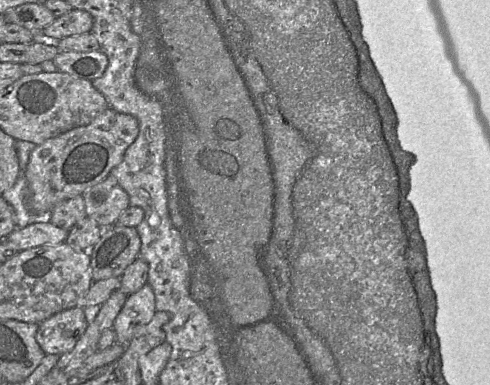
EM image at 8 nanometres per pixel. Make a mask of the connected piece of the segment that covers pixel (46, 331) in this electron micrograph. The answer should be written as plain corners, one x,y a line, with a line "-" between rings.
75,306
41,322
36,339
44,353
61,356
74,349
88,324
84,309

